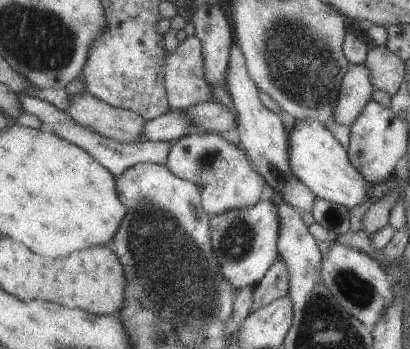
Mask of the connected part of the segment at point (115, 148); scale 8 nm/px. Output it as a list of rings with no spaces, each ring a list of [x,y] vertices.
[[[19,94],[19,105],[22,106],[22,111],[29,113],[29,115],[35,115],[41,123],[47,123],[49,129],[57,135],[57,137],[63,138],[65,141],[80,147],[88,153],[99,165],[102,165],[111,173],[111,175],[118,176],[123,173],[124,169],[131,167],[141,162],[151,162],[155,164],[164,164],[168,151],[171,147],[169,141],[142,141],[137,143],[123,143],[112,140],[111,138],[103,137],[88,127],[79,125],[76,121],[73,121],[63,110],[55,108],[55,106],[49,104],[47,101],[39,100],[35,97],[24,97]]]

